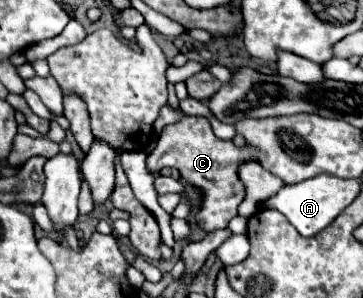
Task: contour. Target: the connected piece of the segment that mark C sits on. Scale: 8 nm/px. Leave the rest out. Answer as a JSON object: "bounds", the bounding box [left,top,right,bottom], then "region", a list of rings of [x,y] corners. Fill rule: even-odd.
{"bounds":[146,117,256,231],"region":[[[186,117],[186,121],[178,121],[162,129],[154,151],[146,159],[146,167],[150,173],[158,173],[162,167],[174,167],[188,183],[200,187],[204,191],[204,203],[196,215],[196,221],[202,229],[214,231],[228,227],[228,221],[236,215],[236,209],[246,195],[244,185],[238,181],[236,169],[248,159],[256,159],[254,149],[248,145],[244,149],[236,149],[232,141],[218,139],[206,117]]]}

